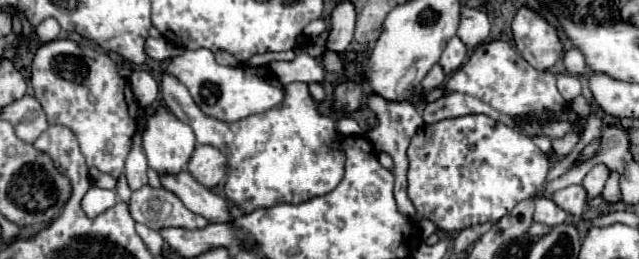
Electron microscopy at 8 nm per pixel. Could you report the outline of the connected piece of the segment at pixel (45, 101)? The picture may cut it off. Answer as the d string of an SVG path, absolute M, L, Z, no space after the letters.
M70 39L50 41L34 55L32 87L34 97L46 111L48 123L72 129L88 167L96 167L116 179L124 171L124 161L136 133L138 103L128 79L118 73L112 57Z

